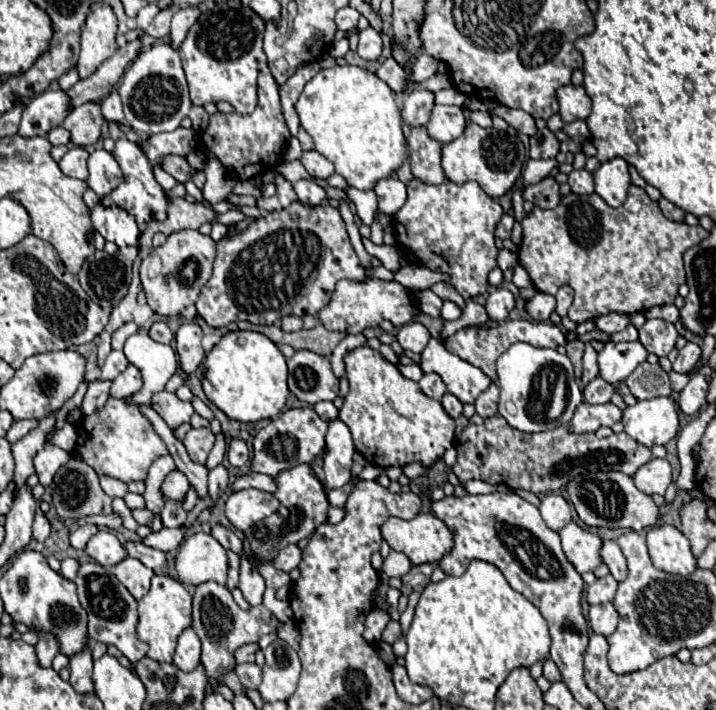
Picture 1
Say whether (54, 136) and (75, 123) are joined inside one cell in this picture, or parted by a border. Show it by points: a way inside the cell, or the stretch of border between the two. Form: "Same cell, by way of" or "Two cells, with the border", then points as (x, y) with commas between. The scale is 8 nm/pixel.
Two cells, with the border (62, 126), (65, 129), (67, 129), (67, 131), (69, 131), (69, 133), (71, 134), (70, 145)

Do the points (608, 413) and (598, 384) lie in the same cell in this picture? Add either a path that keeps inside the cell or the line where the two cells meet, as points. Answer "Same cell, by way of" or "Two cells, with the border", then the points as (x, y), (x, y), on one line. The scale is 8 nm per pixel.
Two cells, with the border (584, 400), (587, 403), (593, 405), (602, 405), (603, 403), (611, 402)

